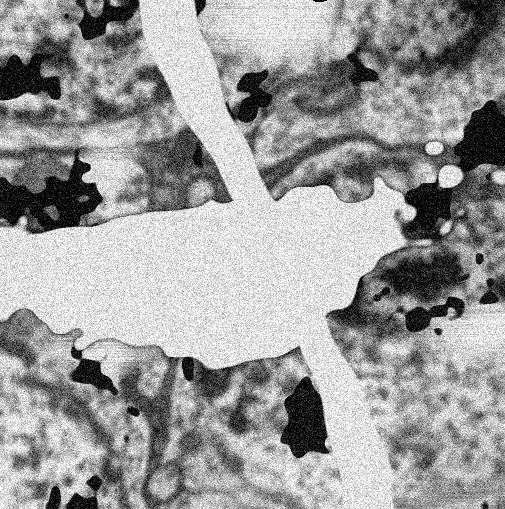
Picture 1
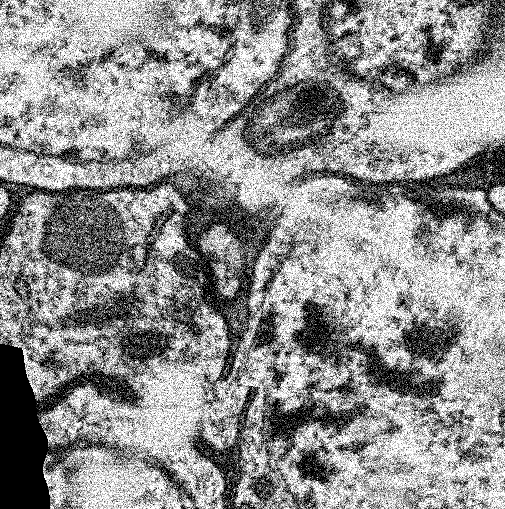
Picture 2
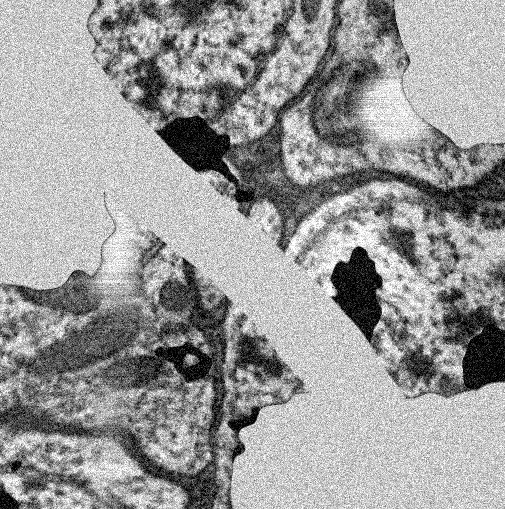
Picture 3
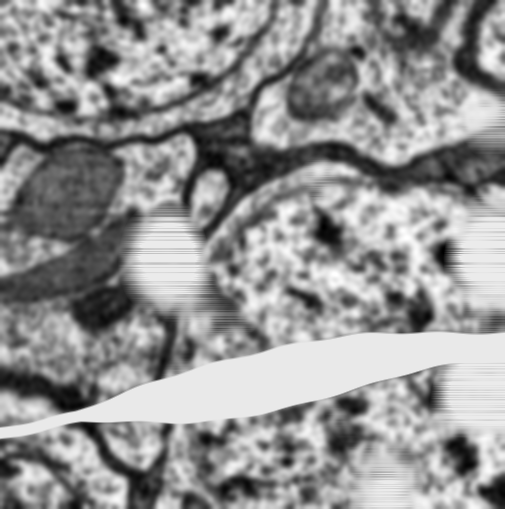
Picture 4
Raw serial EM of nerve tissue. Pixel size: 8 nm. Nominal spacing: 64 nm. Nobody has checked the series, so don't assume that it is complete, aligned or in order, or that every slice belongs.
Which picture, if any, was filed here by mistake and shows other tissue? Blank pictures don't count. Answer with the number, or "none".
none

